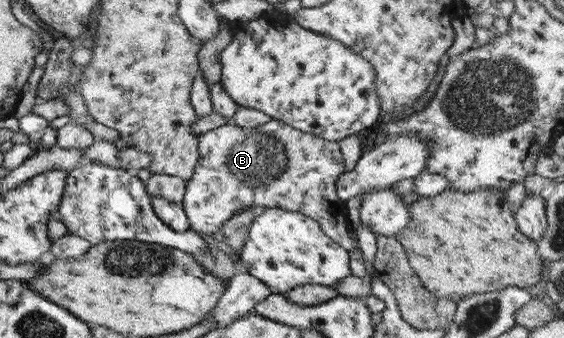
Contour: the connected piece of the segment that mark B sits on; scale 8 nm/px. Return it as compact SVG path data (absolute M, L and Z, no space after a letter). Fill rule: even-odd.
M270 119L253 129L237 127L229 121L219 127L197 135L198 160L192 177L185 184L181 206L188 220L188 229L207 235L221 230L222 224L237 213L249 209L281 209L296 212L314 220L322 232L346 251L358 251L350 237L347 207L336 195L335 183L344 173L344 163L339 143L331 143L310 133L292 128L286 123Z

